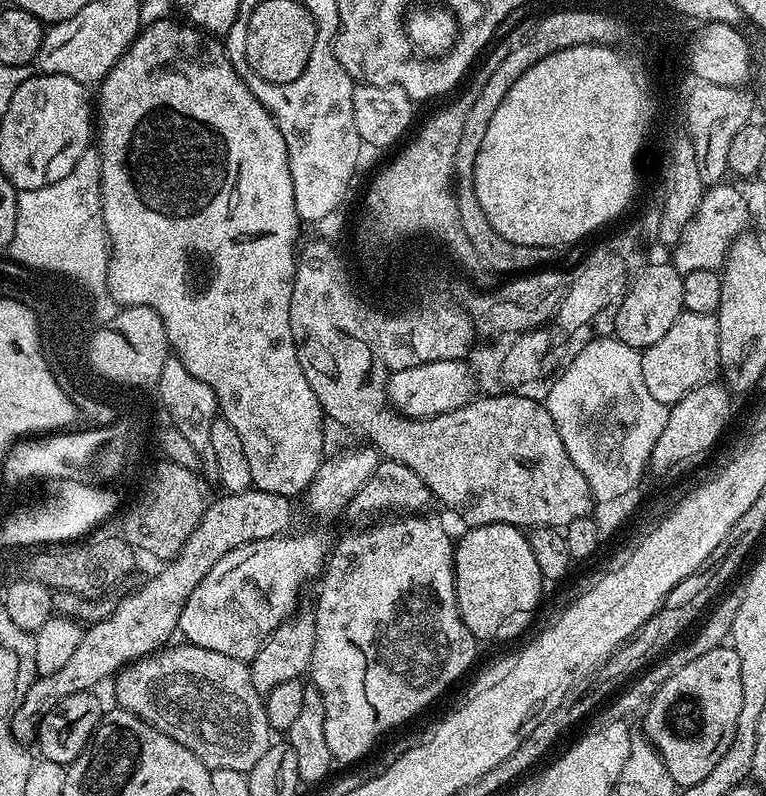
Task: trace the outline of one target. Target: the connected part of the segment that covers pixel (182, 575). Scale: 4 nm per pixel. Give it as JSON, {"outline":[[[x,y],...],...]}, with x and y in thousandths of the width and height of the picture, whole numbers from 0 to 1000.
{"outline":[[[328,611],[319,618],[299,618],[289,622],[278,633],[275,629],[268,637],[266,649],[261,652],[253,671],[248,671],[248,676],[243,678],[243,686],[238,686],[235,695],[227,702],[218,705],[210,712],[214,715],[205,724],[195,722],[185,737],[176,742],[168,742],[162,749],[163,754],[151,765],[148,763],[136,779],[111,788],[97,822],[91,822],[91,828],[86,832],[86,837],[81,837],[81,842],[48,853],[43,858],[31,881],[14,898],[13,916],[18,925],[31,925],[31,920],[40,920],[46,925],[47,916],[52,912],[52,901],[59,899],[72,884],[81,882],[81,877],[86,877],[91,872],[121,868],[127,863],[124,859],[133,858],[140,849],[142,852],[150,851],[163,837],[187,828],[189,824],[200,823],[210,812],[218,810],[223,805],[219,803],[223,802],[225,794],[227,799],[235,788],[235,773],[248,746],[253,746],[258,731],[264,731],[264,726],[269,726],[269,721],[274,721],[274,716],[279,716],[279,711],[285,711],[285,706],[291,698],[300,696],[300,691],[317,683],[369,673],[380,665],[376,662],[386,653],[386,638],[381,634],[385,632],[368,621],[352,621]]]}

